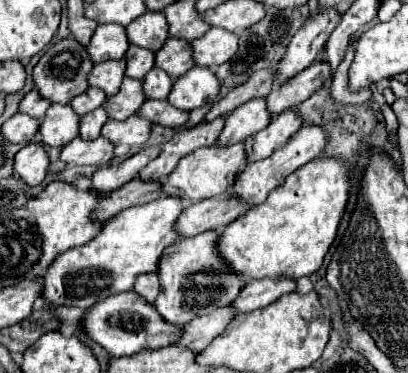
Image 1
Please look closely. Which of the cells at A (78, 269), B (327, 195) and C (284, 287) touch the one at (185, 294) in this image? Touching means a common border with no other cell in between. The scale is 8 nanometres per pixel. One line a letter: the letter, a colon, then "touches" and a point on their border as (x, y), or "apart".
A: touches (163, 252)
B: touches (224, 262)
C: touches (239, 293)

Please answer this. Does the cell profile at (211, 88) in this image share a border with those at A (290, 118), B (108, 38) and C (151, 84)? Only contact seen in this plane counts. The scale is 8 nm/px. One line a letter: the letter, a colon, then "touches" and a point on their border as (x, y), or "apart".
A: apart
B: apart
C: touches (170, 90)

